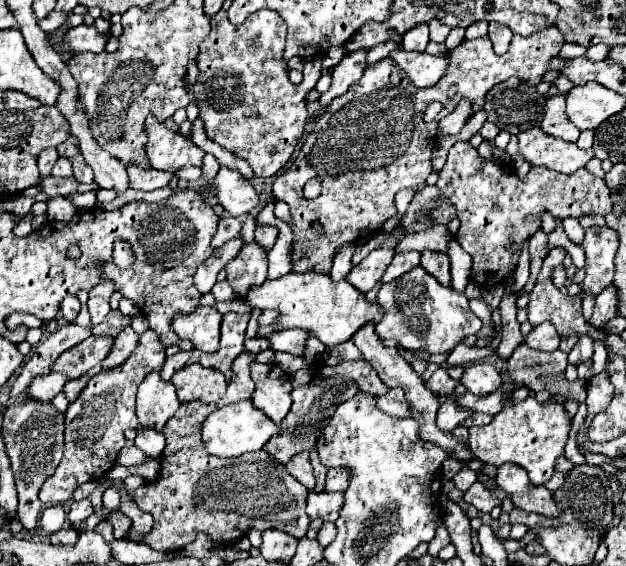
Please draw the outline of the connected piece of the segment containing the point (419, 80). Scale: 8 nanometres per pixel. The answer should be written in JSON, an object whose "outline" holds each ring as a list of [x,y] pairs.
{"outline":[[[396,49],[390,55],[402,71],[412,79],[416,87],[432,87],[436,85],[446,69],[448,69],[448,55],[428,55],[428,53],[410,53],[404,49]]]}

